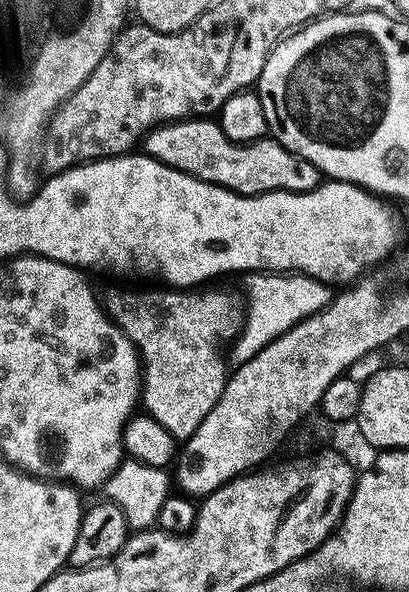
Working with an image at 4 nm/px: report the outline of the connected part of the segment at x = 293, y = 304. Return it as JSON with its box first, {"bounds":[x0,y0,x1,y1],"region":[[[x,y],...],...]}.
{"bounds":[231,274,330,361],"region":[[[249,274],[244,277],[244,299],[247,301],[245,322],[236,333],[231,344],[234,361],[250,360],[263,346],[291,330],[301,320],[314,316],[329,305],[330,285],[321,280],[300,274]]]}

